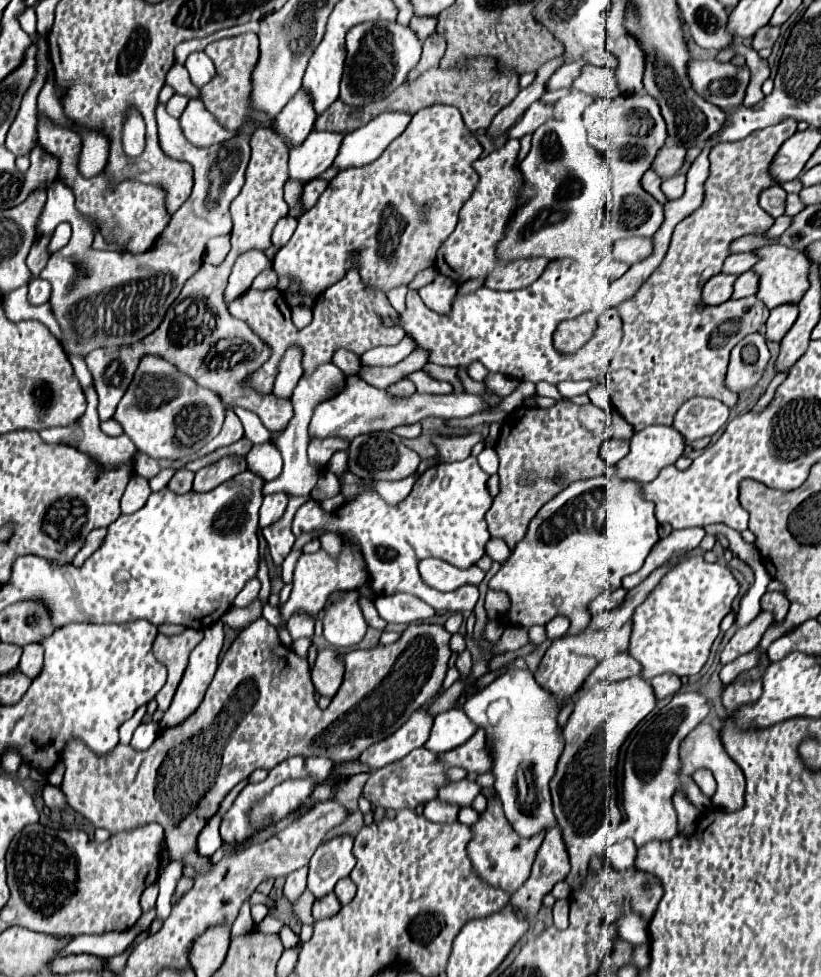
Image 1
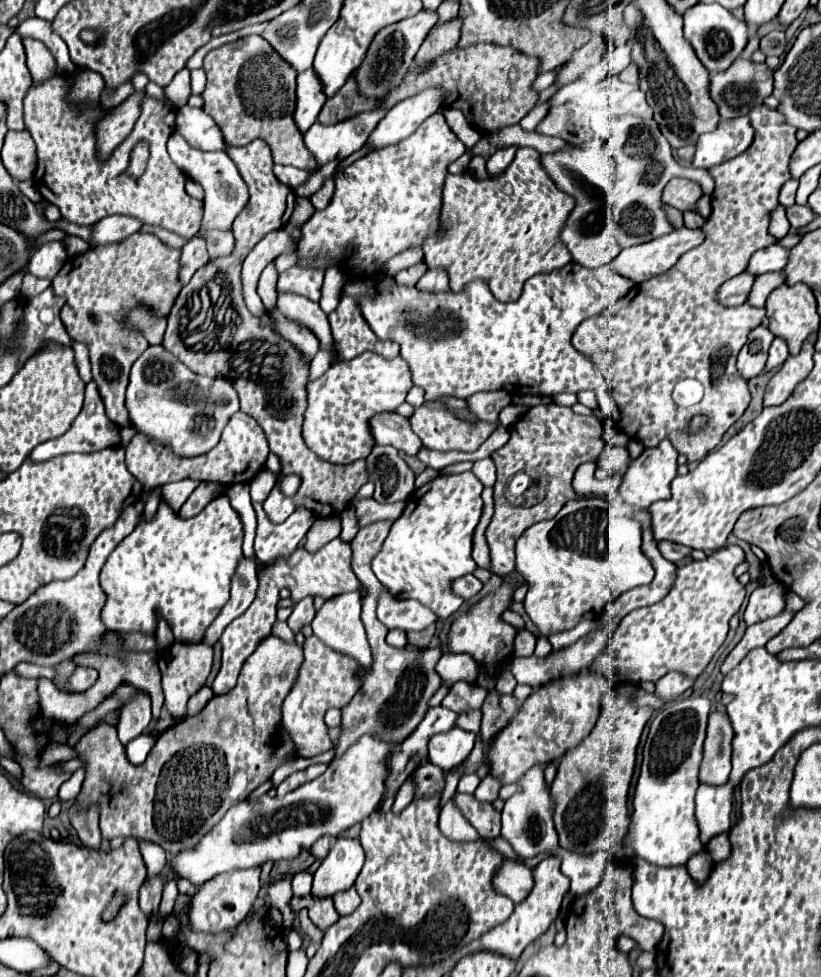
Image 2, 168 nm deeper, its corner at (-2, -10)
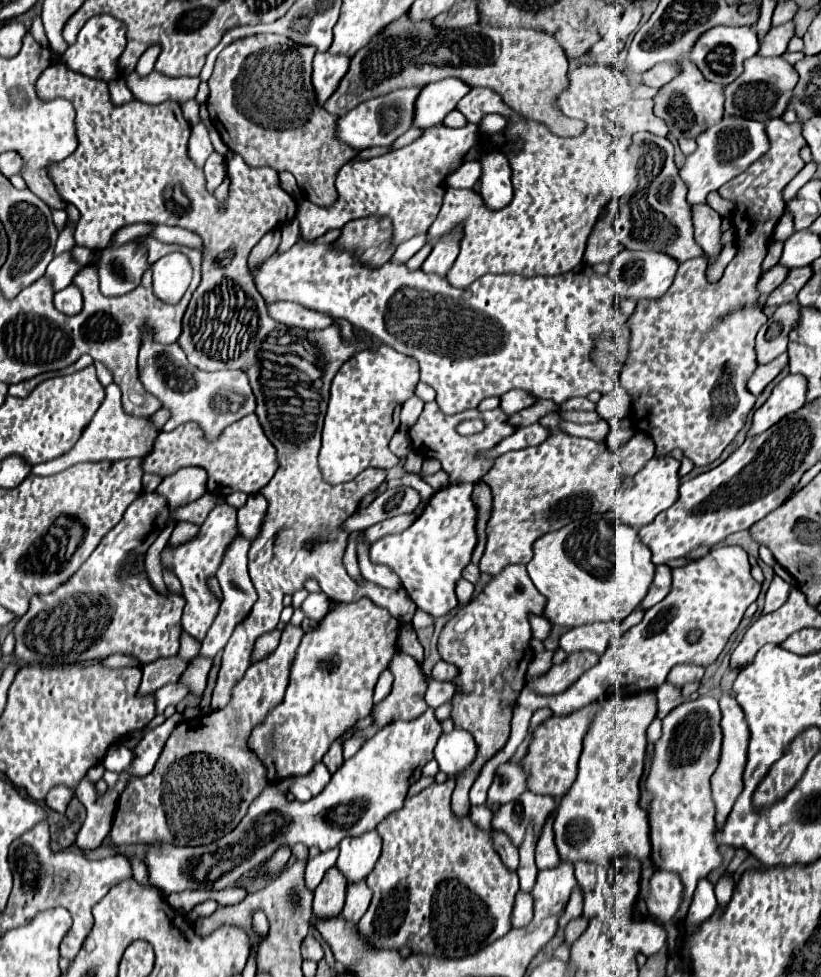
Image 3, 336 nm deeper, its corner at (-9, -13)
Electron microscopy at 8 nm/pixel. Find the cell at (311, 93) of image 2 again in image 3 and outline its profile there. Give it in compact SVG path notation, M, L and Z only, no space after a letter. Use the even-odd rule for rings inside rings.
M330 51L316 53L312 83L314 83L320 105L324 105L326 99L336 91L340 79L348 71L348 63L350 63L348 55L334 55Z

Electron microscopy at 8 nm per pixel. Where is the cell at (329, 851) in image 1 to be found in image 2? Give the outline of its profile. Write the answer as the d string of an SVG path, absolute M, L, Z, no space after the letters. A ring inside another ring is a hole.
M337 838L331 844L329 854L321 860L321 866L313 874L315 898L329 898L335 892L343 892L355 884L355 878L361 872L365 852L355 838Z

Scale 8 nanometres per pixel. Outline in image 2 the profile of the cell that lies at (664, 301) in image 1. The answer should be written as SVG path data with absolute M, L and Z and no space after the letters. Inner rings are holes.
M759 106L749 112L749 118L755 130L755 138L747 152L735 156L735 160L727 160L709 170L711 178L715 180L715 190L711 194L713 212L701 226L701 232L705 234L703 244L679 256L677 264L663 276L655 276L643 284L633 286L627 296L617 300L613 306L604 310L603 314L583 320L571 338L573 348L587 354L609 384L609 392L617 404L621 418L619 428L627 432L629 438L639 440L647 448L657 446L663 438L669 438L678 454L685 455L689 462L705 458L719 444L725 430L741 418L749 404L751 396L747 390L747 382L741 376L737 376L735 360L739 350L747 342L749 332L763 322L765 310L753 308L749 304L725 308L717 302L717 292L721 284L745 270L753 252L777 244L775 236L769 234L769 212L775 210L775 206L779 204L779 190L791 178L789 158L797 146L797 130L785 124L785 118L779 112L769 110L767 106ZM683 378L697 378L705 386L703 400L691 406L689 410L677 408L677 404L671 398L675 382ZM695 414L705 414L709 418L709 426L703 432L691 436L683 430Z

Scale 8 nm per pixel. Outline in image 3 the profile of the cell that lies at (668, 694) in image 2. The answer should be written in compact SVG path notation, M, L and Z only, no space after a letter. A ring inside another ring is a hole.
M682 663L668 673L668 683L682 687L688 681L700 681L702 675L704 675L704 667L698 667L694 663Z

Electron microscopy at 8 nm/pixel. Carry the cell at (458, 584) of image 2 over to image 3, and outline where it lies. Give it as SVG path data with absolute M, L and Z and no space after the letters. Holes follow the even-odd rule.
M460 579L456 583L456 595L458 595L458 605L466 605L470 599L472 599L472 593L474 593L474 585L466 579Z

